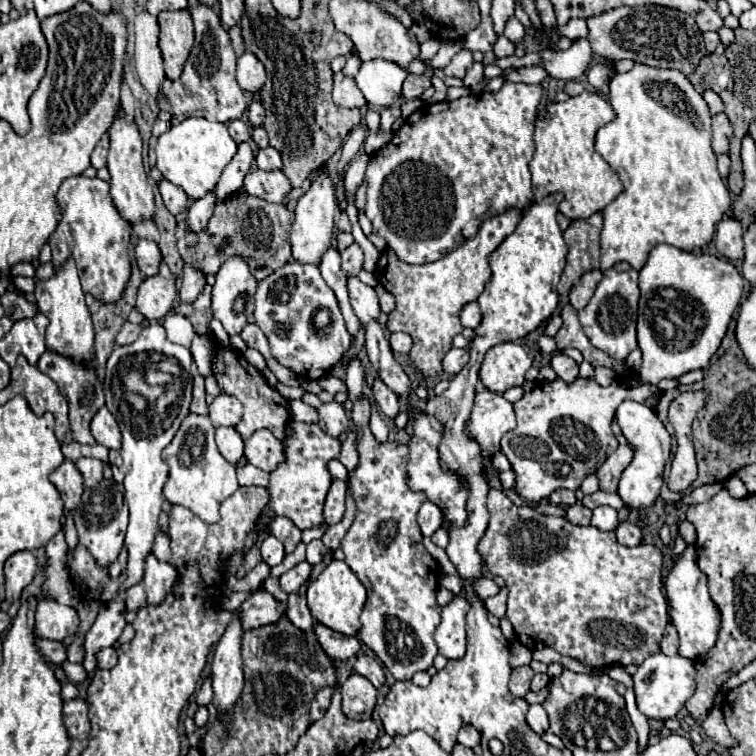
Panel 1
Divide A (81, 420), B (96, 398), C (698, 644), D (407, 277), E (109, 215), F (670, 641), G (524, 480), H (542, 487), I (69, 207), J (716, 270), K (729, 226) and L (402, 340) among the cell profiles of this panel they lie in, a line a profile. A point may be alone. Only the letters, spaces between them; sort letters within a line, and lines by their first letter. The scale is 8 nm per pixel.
A B
C
D
E I
F
G H
J
K
L

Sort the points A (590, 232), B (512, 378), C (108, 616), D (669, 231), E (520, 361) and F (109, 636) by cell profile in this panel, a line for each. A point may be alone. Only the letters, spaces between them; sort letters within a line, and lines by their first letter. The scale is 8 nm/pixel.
A
B E
C F
D

